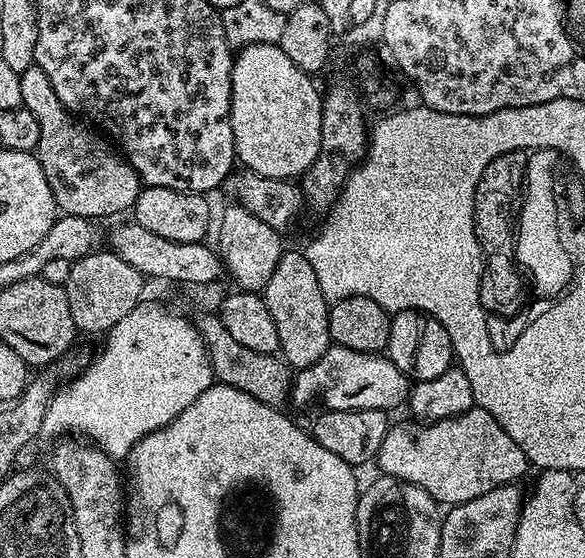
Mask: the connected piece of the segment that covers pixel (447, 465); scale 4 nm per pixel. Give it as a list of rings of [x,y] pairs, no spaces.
[[[474,408],[459,416],[424,424],[408,421],[390,425],[383,444],[379,444],[375,466],[382,475],[421,486],[423,492],[446,507],[475,500],[475,496],[500,486],[520,483],[525,470],[530,469],[523,448],[503,432],[499,420],[486,410]]]

